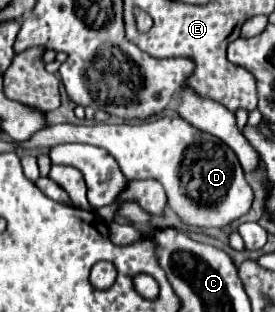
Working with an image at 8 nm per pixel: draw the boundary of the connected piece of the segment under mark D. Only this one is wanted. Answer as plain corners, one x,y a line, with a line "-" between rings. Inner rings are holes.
160,117
150,123
138,125
56,125
56,143
90,143
106,149
120,165
128,179
156,179
164,185
168,195
168,207
178,213
184,223
198,227
222,227
224,215
240,215
240,209
250,209
252,189
244,179
242,167
232,149
220,139
192,127
180,117

